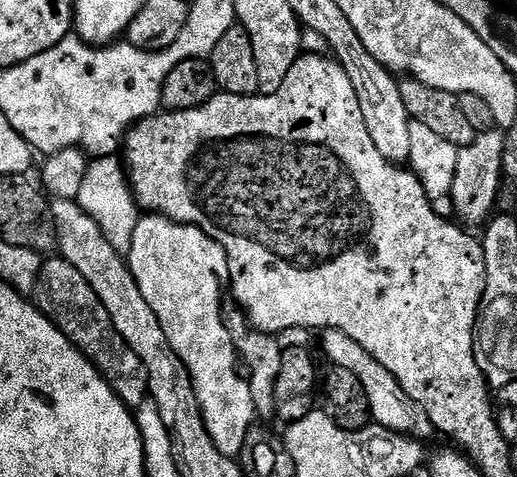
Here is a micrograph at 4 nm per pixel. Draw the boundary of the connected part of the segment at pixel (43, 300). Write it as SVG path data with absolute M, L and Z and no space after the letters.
M52 257L56 258L50 259L36 278L35 306L94 363L125 406L140 407L149 397L148 370L114 326L110 312L106 312L106 304L102 304L86 276L64 257Z

